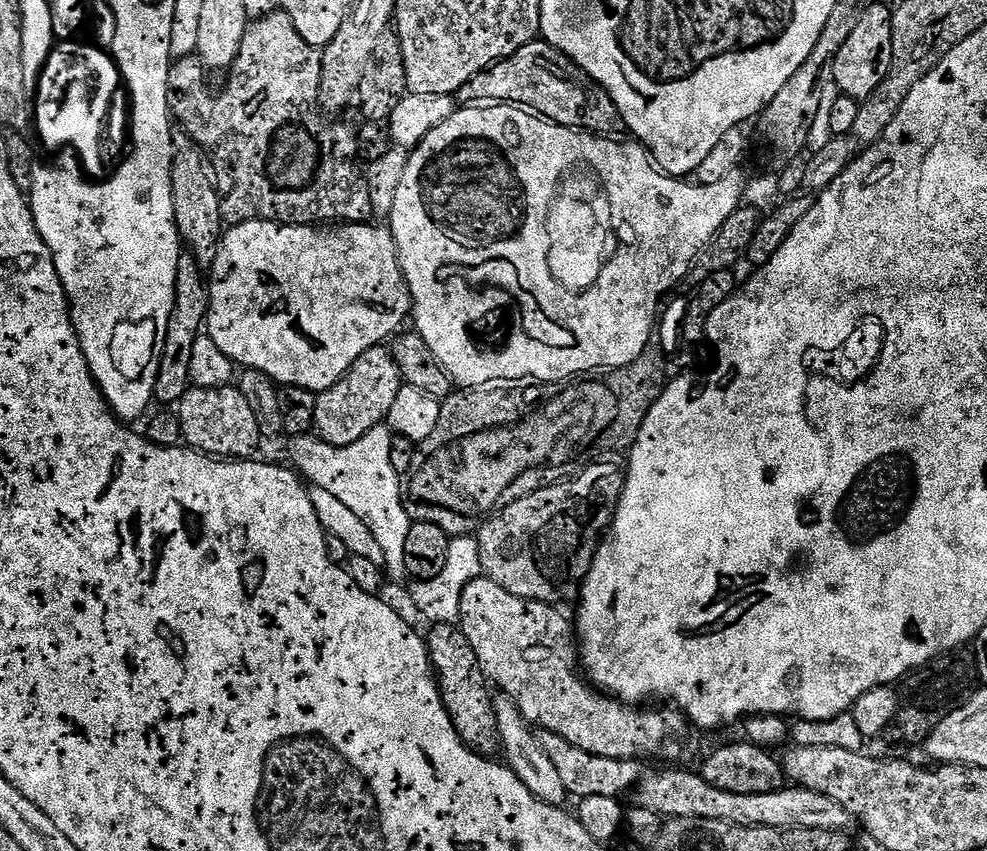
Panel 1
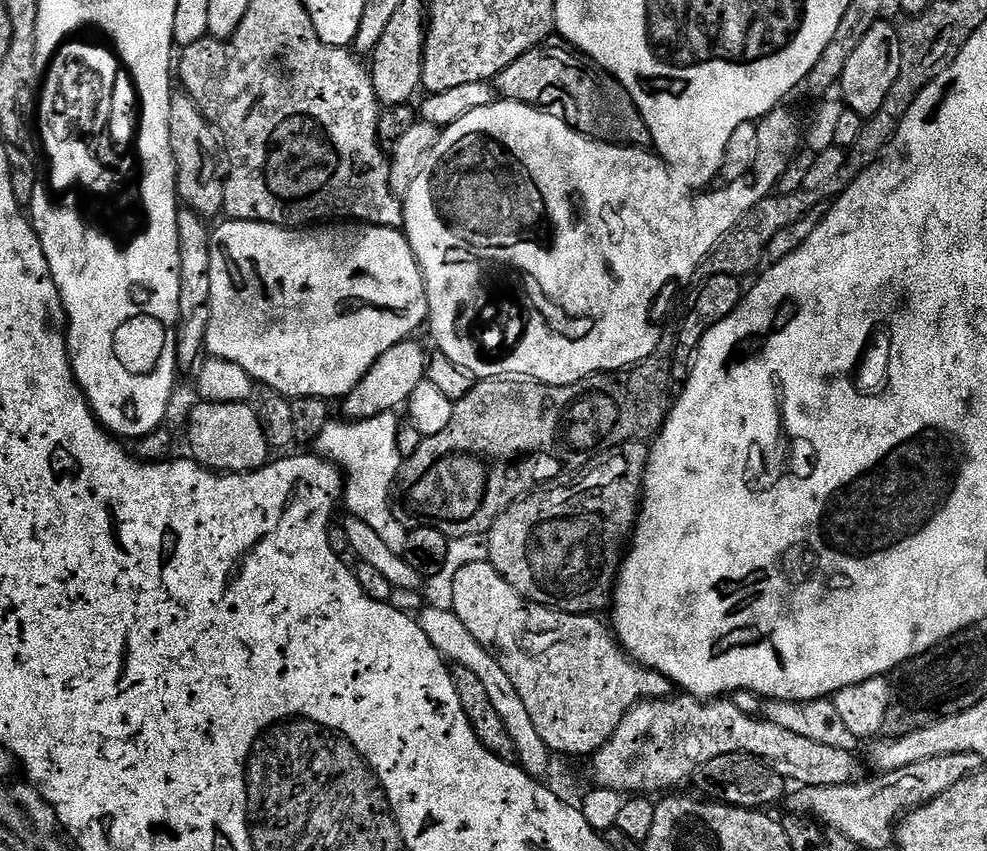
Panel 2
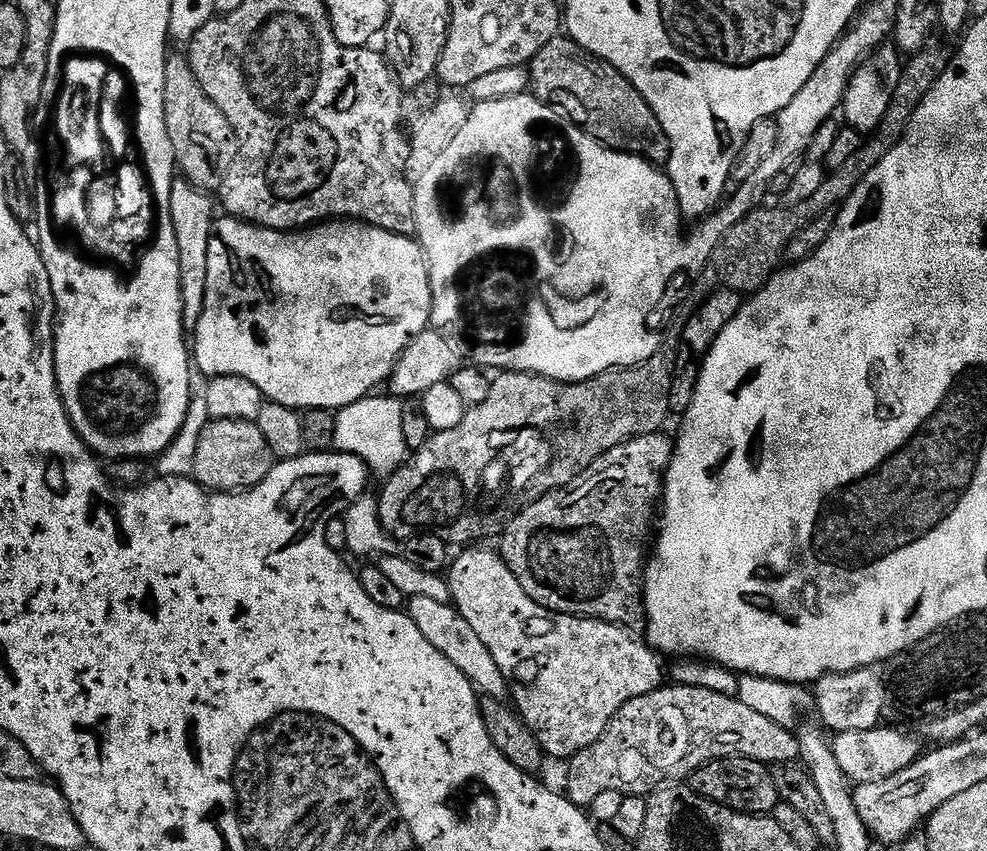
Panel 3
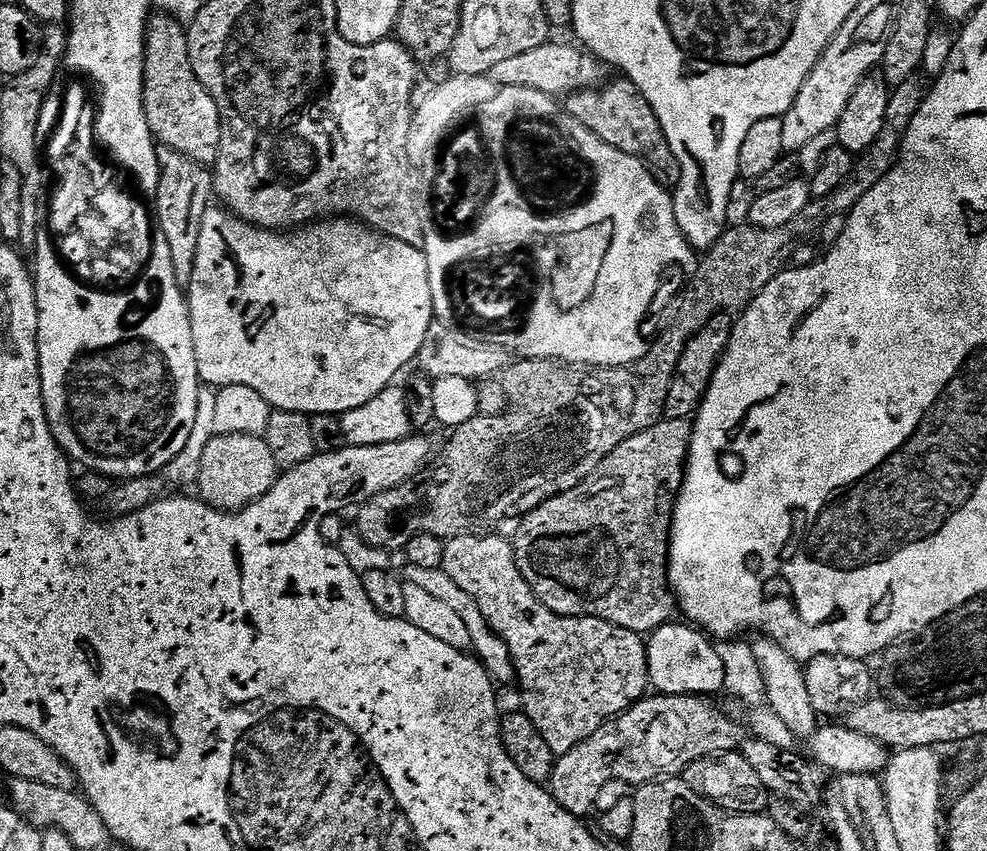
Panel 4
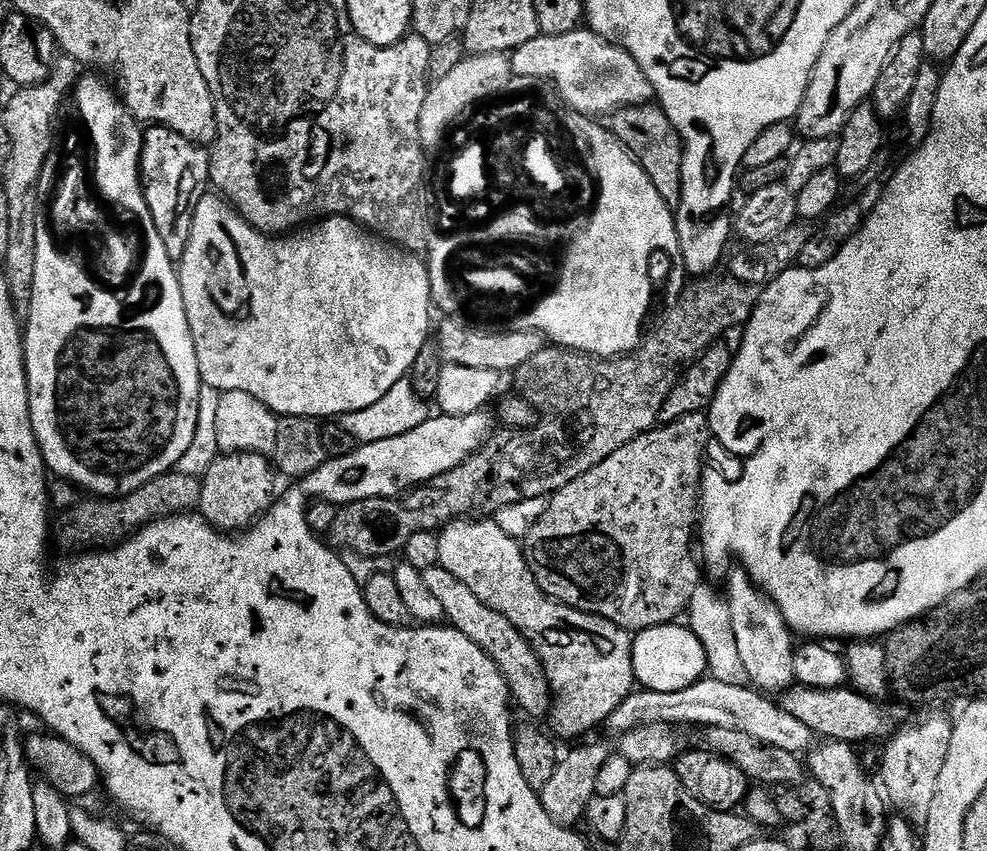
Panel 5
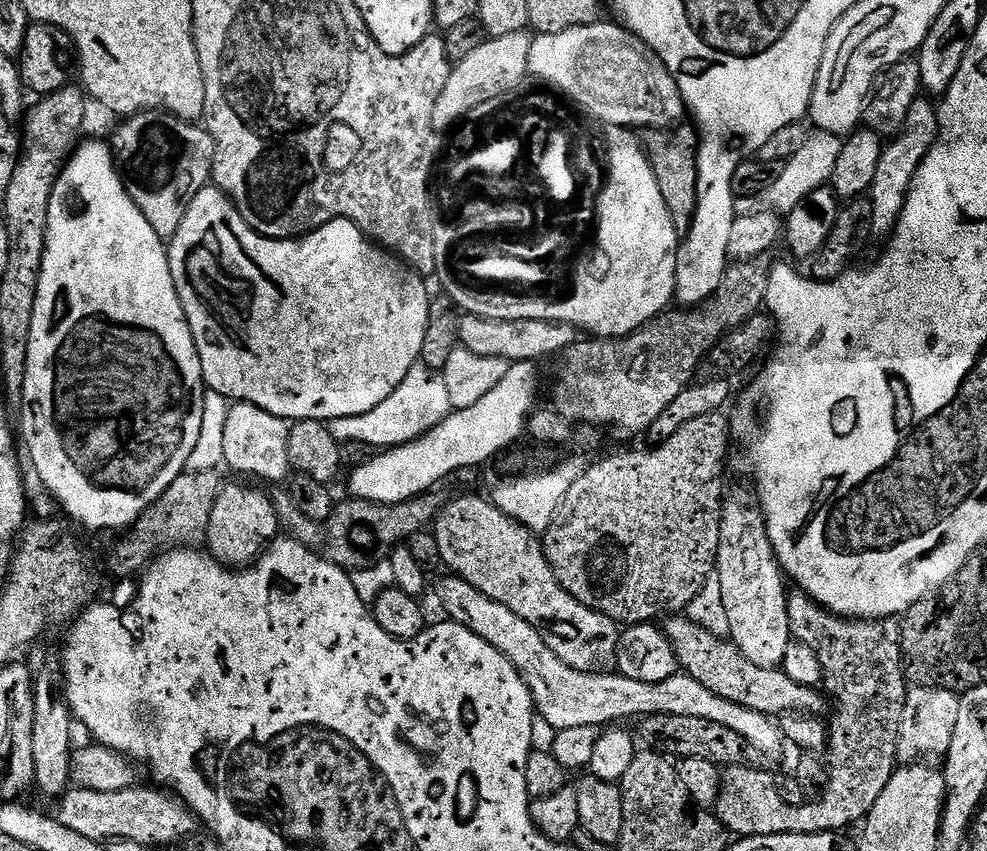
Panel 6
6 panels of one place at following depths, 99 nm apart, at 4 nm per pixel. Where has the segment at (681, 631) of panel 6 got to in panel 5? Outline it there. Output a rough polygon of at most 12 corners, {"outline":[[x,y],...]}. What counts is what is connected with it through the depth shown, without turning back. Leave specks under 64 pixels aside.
{"outline":[[795,683],[780,707],[824,740],[887,741],[909,723],[900,702],[851,686]]}

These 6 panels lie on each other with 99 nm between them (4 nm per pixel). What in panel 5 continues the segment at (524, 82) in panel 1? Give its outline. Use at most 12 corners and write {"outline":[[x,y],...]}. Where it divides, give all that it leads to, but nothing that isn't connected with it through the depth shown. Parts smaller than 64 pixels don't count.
{"outline":[[653,103],[606,126],[675,210],[684,143]]}

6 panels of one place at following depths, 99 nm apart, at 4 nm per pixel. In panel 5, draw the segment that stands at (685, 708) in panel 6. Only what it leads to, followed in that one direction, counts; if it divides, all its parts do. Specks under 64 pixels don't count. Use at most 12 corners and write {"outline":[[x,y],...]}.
{"outline":[[439,567],[423,573],[451,627],[496,663],[513,703],[545,719],[554,697],[510,618]]}

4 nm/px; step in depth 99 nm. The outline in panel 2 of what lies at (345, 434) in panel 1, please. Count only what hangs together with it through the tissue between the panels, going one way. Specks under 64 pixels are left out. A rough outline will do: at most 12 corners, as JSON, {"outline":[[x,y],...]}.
{"outline":[[415,339],[390,346],[343,397],[349,420],[396,412],[428,374]]}

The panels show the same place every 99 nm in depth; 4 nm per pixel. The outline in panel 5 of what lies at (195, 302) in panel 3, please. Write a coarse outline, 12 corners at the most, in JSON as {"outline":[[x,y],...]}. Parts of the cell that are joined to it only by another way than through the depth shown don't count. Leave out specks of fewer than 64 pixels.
{"outline":[[144,132],[144,199],[166,254],[186,254],[209,191],[207,147]]}

